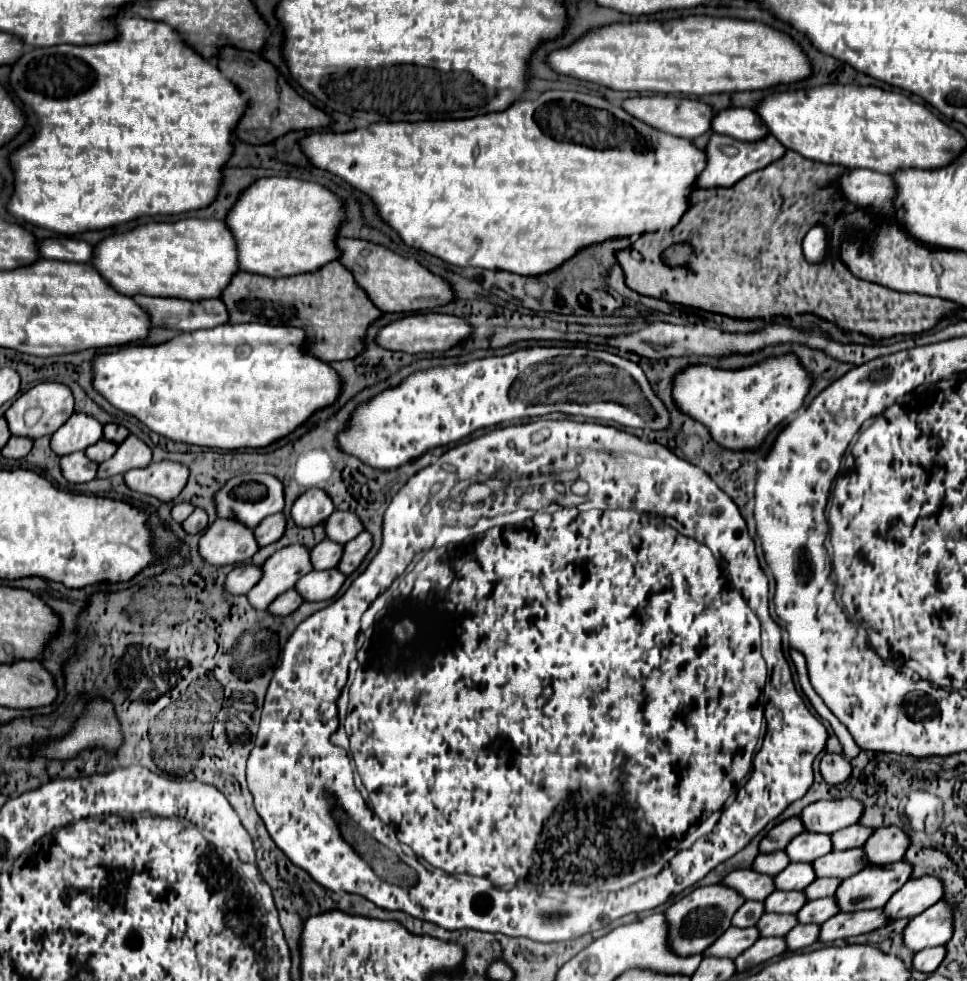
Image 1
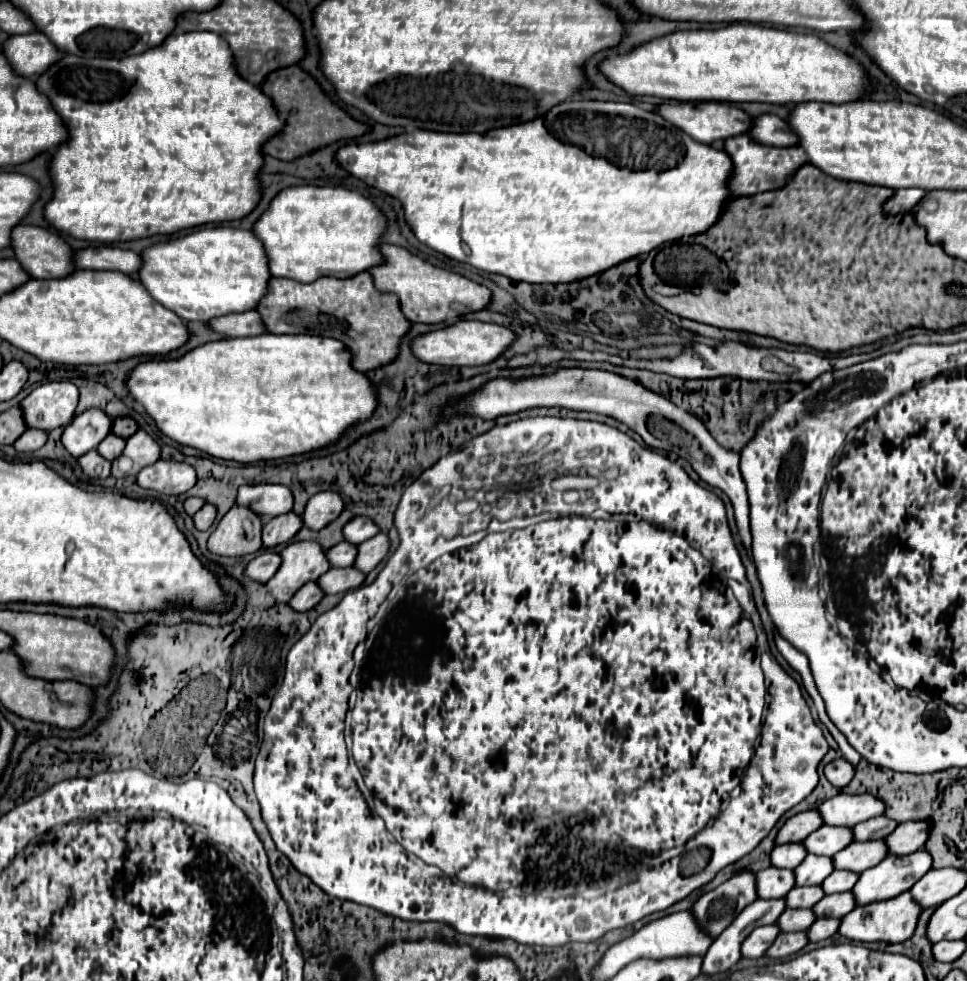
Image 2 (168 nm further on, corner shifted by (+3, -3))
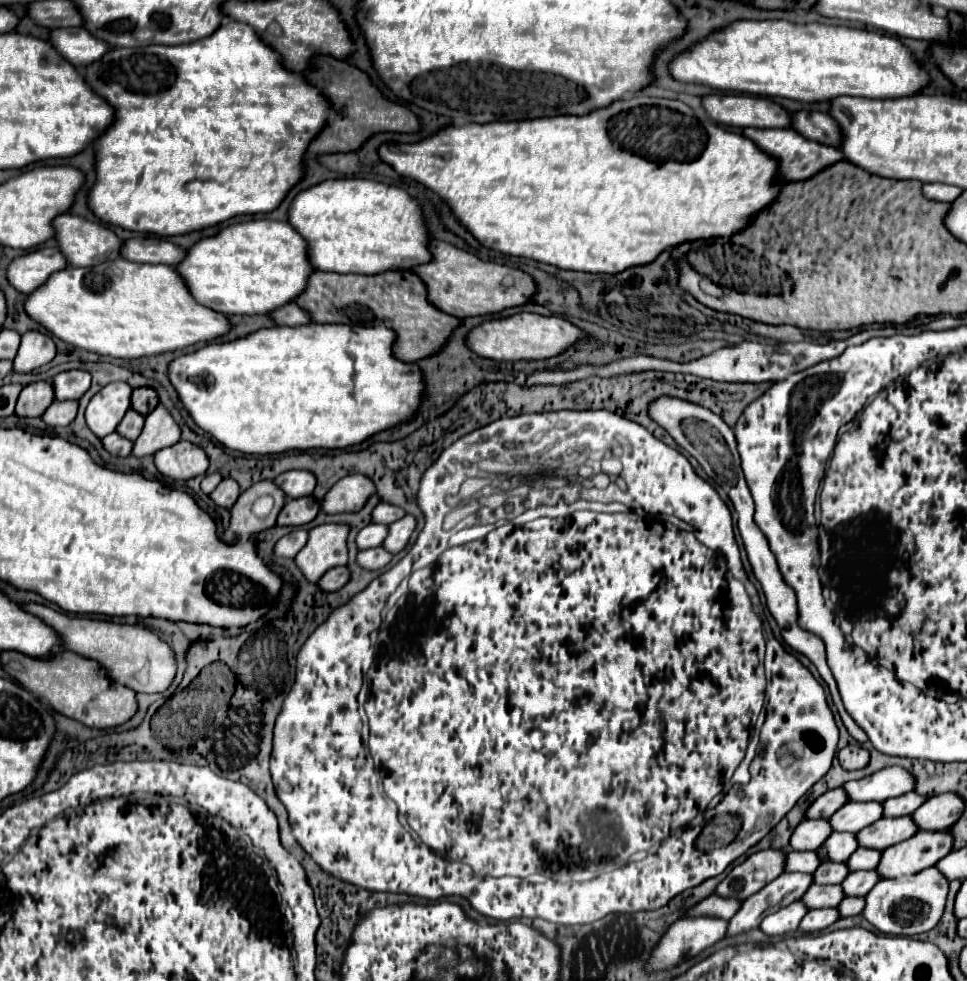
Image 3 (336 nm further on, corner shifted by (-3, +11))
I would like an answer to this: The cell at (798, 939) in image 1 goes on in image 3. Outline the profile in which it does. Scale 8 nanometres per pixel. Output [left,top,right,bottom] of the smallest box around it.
[839,896,865,918]

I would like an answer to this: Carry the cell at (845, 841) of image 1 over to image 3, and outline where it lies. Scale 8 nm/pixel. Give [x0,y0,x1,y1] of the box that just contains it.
[883,792,927,818]

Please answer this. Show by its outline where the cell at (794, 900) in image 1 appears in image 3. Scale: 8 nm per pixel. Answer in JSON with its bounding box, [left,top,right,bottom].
[815,862,851,884]

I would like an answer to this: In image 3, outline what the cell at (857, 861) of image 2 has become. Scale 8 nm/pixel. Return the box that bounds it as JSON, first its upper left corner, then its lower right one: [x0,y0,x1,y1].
[857,816,917,848]

